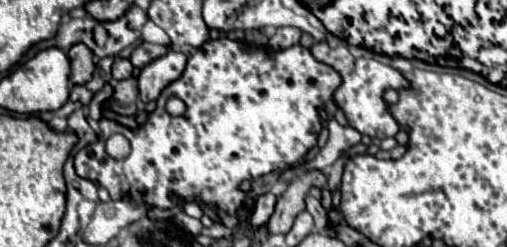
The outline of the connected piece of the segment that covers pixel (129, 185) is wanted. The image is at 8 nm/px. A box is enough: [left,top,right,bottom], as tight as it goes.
[74,38,342,216]

